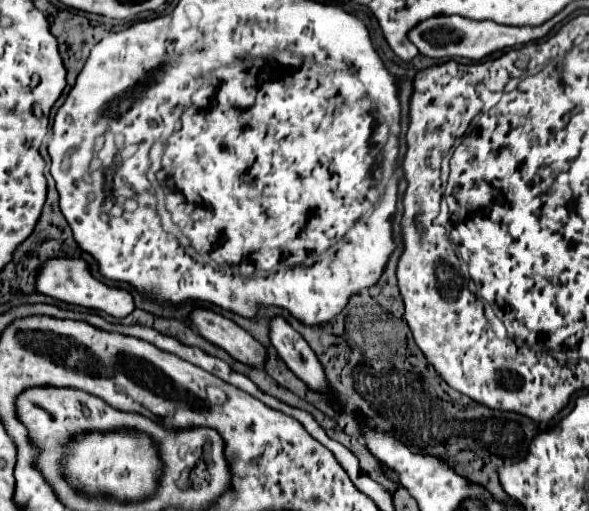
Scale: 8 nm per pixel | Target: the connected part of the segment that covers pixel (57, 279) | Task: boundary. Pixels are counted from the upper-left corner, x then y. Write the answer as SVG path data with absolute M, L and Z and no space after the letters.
M49 259L43 269L39 271L37 277L37 291L41 291L43 295L69 303L69 305L79 305L79 307L87 307L87 309L97 309L103 311L111 317L123 319L127 317L135 305L133 305L133 297L127 289L121 287L109 287L105 283L101 283L99 279L95 279L87 267L87 263L83 259Z

